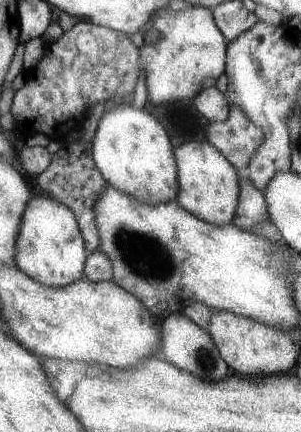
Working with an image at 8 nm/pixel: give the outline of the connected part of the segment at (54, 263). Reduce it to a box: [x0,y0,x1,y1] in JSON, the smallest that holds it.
[17,196,89,286]

